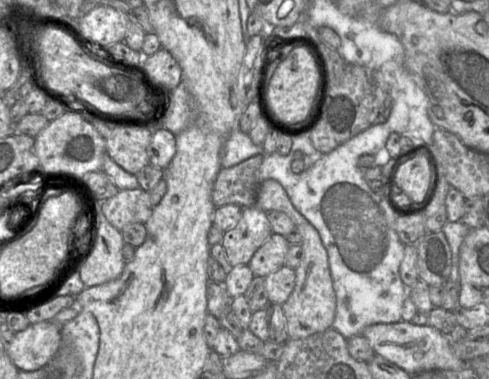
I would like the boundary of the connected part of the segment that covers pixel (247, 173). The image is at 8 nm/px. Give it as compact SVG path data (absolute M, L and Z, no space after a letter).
M255 155L233 167L221 168L212 189L214 206L236 204L246 208L255 205L259 187L256 171L262 159L262 155Z

